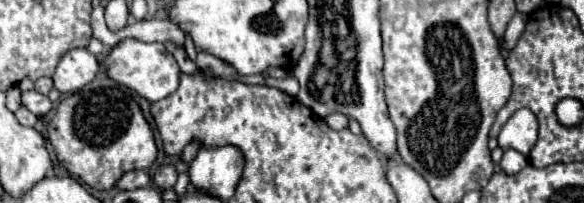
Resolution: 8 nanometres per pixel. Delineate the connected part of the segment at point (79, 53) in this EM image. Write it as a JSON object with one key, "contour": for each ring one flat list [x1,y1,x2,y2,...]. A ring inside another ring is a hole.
{"contour":[[75,48,61,56,53,74,53,84,61,94,77,92,85,84,89,84,97,72,97,58,87,48]]}

